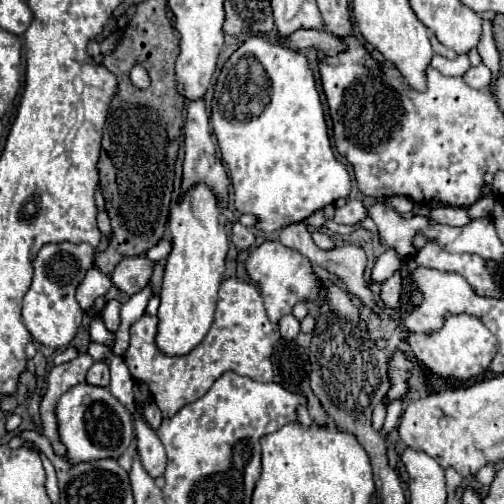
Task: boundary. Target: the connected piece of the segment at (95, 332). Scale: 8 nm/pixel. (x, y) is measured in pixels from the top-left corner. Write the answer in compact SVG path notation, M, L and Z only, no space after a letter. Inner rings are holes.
M102 320L100 322L92 322L92 326L90 326L90 336L92 336L92 340L94 342L100 342L100 344L108 344L110 348L114 346L114 334L112 332L108 332L106 328L104 328L104 324L102 324Z

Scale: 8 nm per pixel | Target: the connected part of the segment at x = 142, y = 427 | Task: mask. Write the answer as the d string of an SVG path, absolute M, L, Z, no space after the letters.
M134 414L134 430L136 430L136 448L140 452L142 464L146 472L152 478L158 478L164 474L166 468L166 450L160 438L152 428L146 426L146 422L140 418L140 414Z

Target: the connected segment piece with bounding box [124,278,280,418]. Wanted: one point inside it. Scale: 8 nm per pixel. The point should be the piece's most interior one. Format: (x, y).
(241, 339)

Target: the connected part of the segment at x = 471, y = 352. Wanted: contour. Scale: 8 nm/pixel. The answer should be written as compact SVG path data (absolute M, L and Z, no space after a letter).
M458 314L458 316L446 318L444 328L432 336L410 334L408 342L416 358L430 372L440 374L444 378L456 378L456 380L472 380L478 374L484 374L494 354L498 352L496 336L476 316L470 316L470 314Z

